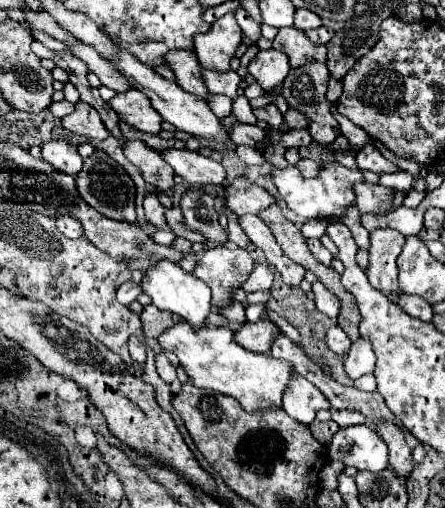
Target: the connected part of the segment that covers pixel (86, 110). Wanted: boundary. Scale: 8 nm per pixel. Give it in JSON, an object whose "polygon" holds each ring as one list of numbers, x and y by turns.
{"polygon":[[76,102,76,108,72,114,62,118,62,126,66,130,70,130,72,134,80,134,86,136,90,140,106,140,110,136,110,132,106,130,106,126,102,124,98,112,86,104,86,102]]}

